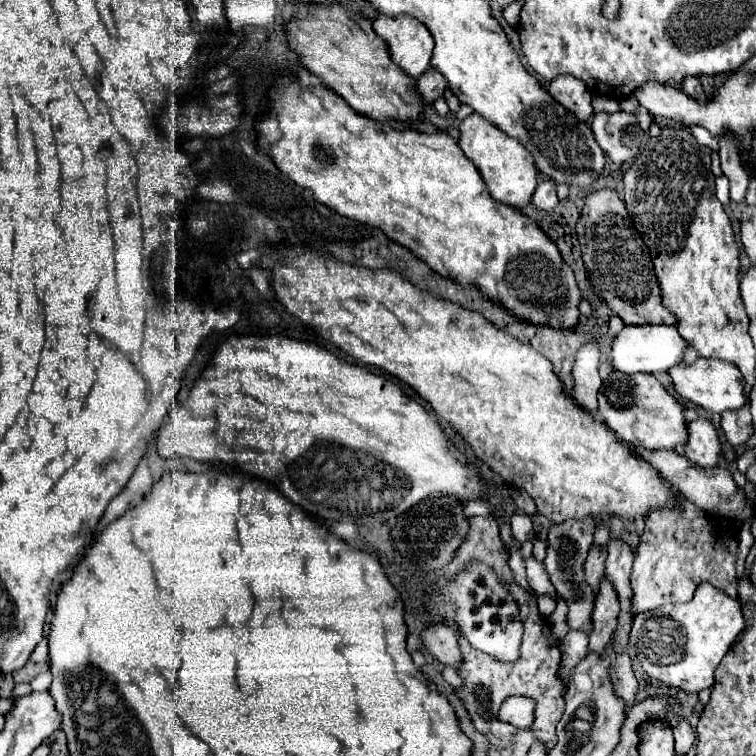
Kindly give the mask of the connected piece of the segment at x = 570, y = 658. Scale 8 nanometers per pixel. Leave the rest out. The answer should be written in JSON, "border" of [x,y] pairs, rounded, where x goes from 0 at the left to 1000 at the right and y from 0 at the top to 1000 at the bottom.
{"border":[[[753,836],[742,849],[739,849],[739,860],[742,860],[742,884],[739,884],[739,894],[745,899],[745,905],[753,902],[755,886],[771,873],[778,865],[778,840],[774,836]]]}

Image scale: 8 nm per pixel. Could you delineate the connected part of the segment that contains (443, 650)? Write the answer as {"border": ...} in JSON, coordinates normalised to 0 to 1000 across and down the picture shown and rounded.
{"border":[[[573,825],[565,833],[560,833],[557,839],[562,857],[589,881],[597,881],[602,886],[607,886],[607,881],[612,878],[612,865],[607,860],[607,849],[604,849],[604,833],[599,828],[589,828],[589,825]]]}

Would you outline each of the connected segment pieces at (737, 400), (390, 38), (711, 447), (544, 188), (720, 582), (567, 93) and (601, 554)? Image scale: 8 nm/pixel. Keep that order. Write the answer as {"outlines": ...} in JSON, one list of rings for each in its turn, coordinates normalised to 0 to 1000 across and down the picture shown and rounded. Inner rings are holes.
{"outlines":[[[[925,474],[919,481],[906,481],[906,479],[893,481],[885,489],[885,497],[888,497],[888,508],[896,524],[917,532],[919,537],[930,542],[959,545],[959,542],[978,542],[985,534],[985,524],[983,524],[985,503],[980,503],[980,492],[972,481],[956,479],[956,476],[951,479],[951,476]]],[[[499,21],[493,40],[509,53],[517,79],[538,98],[552,106],[565,90],[573,69],[573,50],[562,32],[546,26],[544,21]]],[[[922,553],[911,561],[903,601],[922,616],[946,616],[954,608],[954,585],[943,561]]],[[[716,241],[705,257],[705,270],[713,275],[713,278],[729,278],[734,275],[739,267],[737,257],[734,257],[734,249],[731,243],[726,241]]],[[[901,664],[893,672],[864,672],[853,685],[853,698],[848,704],[848,717],[843,722],[843,738],[835,757],[837,802],[835,810],[858,810],[877,799],[909,796],[917,791],[919,778],[933,767],[975,791],[972,775],[972,743],[975,743],[978,714],[970,701],[962,706],[948,704],[940,683],[919,669],[917,664]],[[956,717],[959,717],[959,743],[956,743]]],[[[737,101],[737,106],[726,111],[726,124],[769,161],[779,159],[784,151],[782,122],[774,116],[774,111],[769,111],[769,106],[758,106],[758,101]]],[[[784,720],[782,730],[779,730],[779,741],[774,743],[774,765],[779,767],[779,772],[784,772],[784,778],[790,778],[795,762],[798,762],[798,751],[800,751],[800,738],[803,738],[803,722],[792,722]]]]}

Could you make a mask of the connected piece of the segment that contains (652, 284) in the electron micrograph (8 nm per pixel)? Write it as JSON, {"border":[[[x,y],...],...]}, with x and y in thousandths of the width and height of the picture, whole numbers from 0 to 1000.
{"border":[[[792,249],[776,259],[763,291],[763,315],[771,317],[771,347],[776,352],[784,381],[795,386],[803,405],[832,431],[848,429],[890,429],[890,418],[874,402],[874,384],[864,365],[864,347],[853,320],[837,302],[827,278],[827,267],[811,249]]]}

